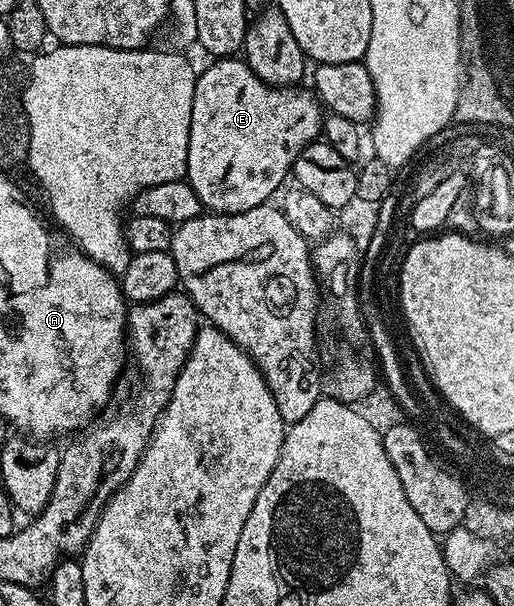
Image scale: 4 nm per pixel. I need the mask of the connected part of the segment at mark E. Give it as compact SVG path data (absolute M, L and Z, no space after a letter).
M217 58L209 63L213 64L197 72L185 176L200 198L202 209L213 214L246 212L272 201L273 191L290 179L295 158L322 135L323 108L316 95L304 92L304 87L275 88L264 84L244 59Z

